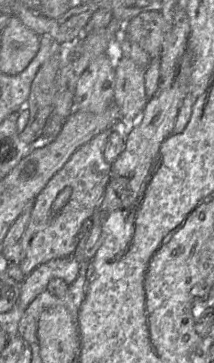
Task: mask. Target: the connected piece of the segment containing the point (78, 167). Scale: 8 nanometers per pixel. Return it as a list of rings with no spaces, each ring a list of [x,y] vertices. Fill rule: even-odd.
[[[107,129],[81,146],[35,199],[29,223],[20,240],[22,259],[18,266],[25,276],[52,259],[72,256],[80,240],[90,233],[93,212],[100,205],[111,180],[111,164],[105,160],[104,150],[112,131],[113,129]],[[65,187],[72,188],[70,200],[55,214],[52,204]]]

